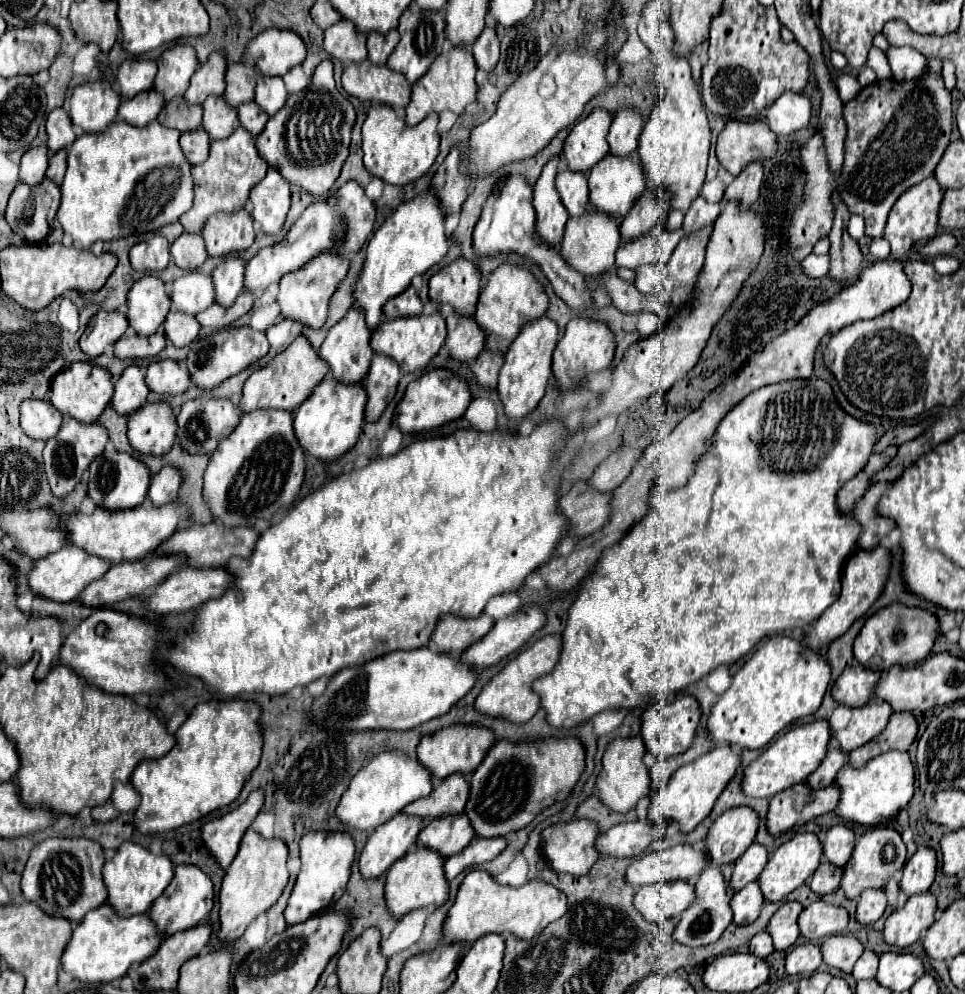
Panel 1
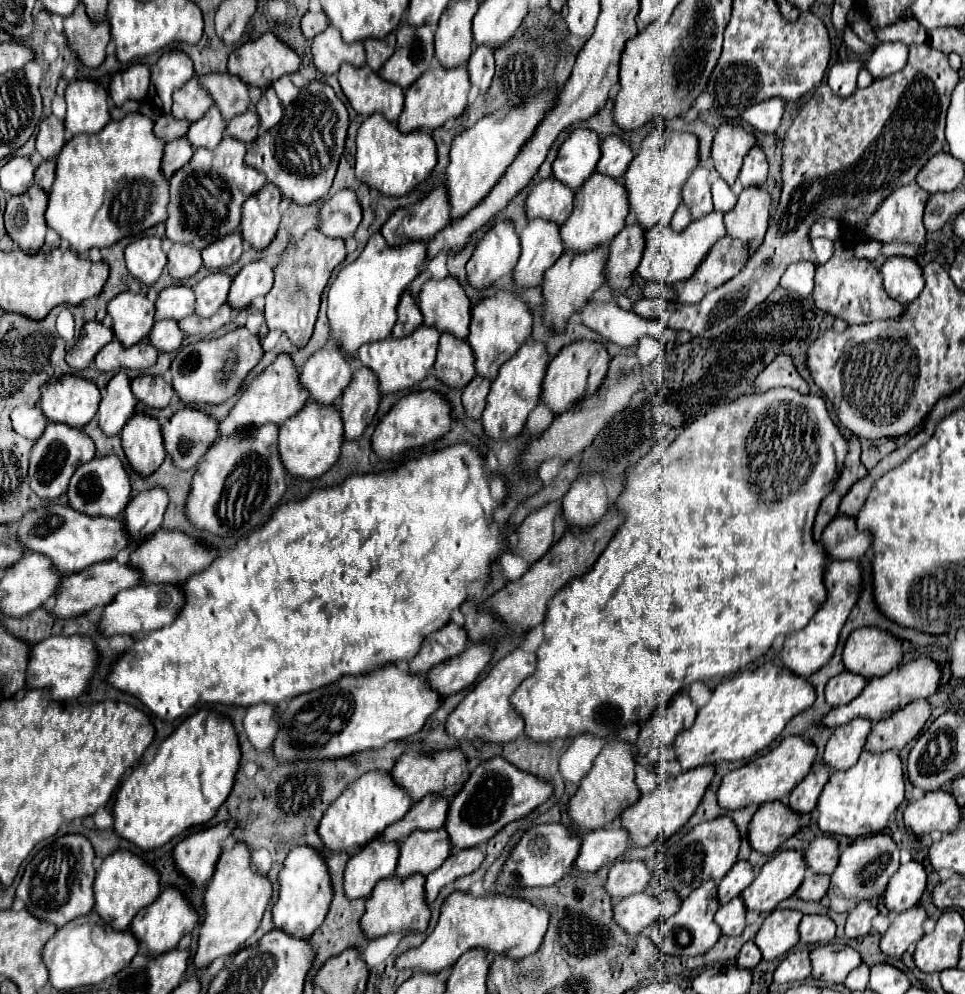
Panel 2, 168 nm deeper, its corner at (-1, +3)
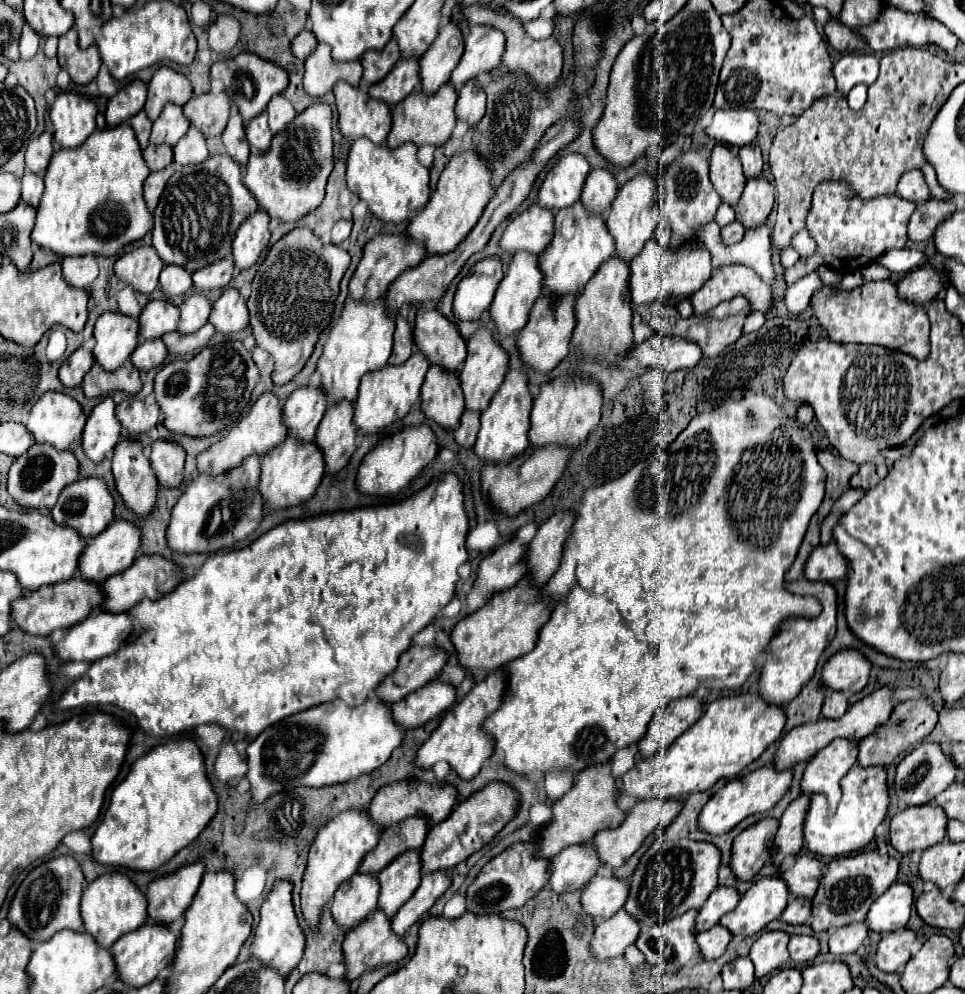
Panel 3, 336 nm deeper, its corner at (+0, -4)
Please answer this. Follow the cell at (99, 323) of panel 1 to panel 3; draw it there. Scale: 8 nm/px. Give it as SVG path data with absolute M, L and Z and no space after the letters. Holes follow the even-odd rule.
M78 348L66 362L62 362L58 378L60 378L60 382L62 382L64 386L68 386L68 388L80 386L84 374L92 368L92 364L94 364L94 354L92 354L92 350Z

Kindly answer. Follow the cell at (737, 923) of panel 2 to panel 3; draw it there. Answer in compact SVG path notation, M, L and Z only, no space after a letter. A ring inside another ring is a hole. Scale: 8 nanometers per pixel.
M718 924L718 926L710 928L710 930L700 932L696 940L698 940L700 948L702 948L702 958L712 960L712 958L718 958L718 956L724 954L724 950L728 948L728 944L732 940L732 934L722 924Z

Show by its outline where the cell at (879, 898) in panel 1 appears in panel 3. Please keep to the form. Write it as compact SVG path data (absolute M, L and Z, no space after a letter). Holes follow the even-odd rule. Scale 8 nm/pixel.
M858 922L854 926L842 926L842 928L834 930L830 936L830 952L834 956L856 952L864 944L868 932L870 930L864 922Z

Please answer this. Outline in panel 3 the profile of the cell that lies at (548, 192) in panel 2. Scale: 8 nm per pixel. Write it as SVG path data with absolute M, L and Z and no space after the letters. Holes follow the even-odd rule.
M532 204L528 210L512 218L502 234L500 246L508 254L516 254L518 250L538 254L546 248L546 242L550 242L550 234L554 234L554 212Z

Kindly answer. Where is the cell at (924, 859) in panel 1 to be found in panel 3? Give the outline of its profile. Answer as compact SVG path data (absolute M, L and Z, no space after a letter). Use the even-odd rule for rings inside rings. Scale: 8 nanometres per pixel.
M894 882L874 906L870 906L870 914L866 918L866 924L870 930L876 932L892 932L900 930L908 924L910 912L914 904L914 892L908 884Z

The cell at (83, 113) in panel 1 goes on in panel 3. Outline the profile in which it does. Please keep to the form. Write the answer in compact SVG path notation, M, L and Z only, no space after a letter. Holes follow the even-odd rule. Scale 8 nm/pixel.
M60 92L50 110L54 140L62 148L78 148L96 132L96 114L98 106L92 98L76 92Z

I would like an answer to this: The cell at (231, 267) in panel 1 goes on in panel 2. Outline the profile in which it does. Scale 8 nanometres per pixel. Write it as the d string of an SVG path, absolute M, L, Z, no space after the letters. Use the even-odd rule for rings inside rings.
M217 271L207 275L203 281L193 285L195 291L195 313L199 317L211 317L227 299L231 277Z

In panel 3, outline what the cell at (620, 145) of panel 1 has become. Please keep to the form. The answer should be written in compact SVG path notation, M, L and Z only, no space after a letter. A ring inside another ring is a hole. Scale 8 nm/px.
M594 168L594 170L590 170L590 174L586 178L580 200L588 210L602 214L610 208L616 194L618 194L618 182L616 182L614 174L606 168L602 168L602 170Z

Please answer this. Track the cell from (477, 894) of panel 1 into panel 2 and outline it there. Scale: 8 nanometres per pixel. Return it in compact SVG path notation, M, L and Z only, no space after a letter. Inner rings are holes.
M455 891L443 901L437 925L431 931L431 935L419 947L413 947L413 949L407 949L405 953L401 953L395 959L395 967L397 969L413 969L413 971L433 975L433 973L441 973L441 971L449 969L465 951L475 949L475 947L481 947L493 955L507 955L509 959L525 959L539 949L541 939L547 931L547 925L549 925L547 911L543 911L539 907L531 907L531 903L527 903L523 899L513 899L513 897L505 897L505 895L491 895L491 897L477 897L475 899L467 893Z

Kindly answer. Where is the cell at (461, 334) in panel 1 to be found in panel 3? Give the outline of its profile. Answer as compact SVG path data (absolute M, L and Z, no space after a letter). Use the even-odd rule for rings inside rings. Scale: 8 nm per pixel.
M430 366L422 386L422 410L430 420L444 428L454 428L458 424L464 412L464 394L458 372L446 374L442 366Z

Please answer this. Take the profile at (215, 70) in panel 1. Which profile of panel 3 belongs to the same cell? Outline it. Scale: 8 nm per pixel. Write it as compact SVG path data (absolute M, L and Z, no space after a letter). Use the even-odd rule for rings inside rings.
M168 104L162 116L154 122L150 142L174 146L188 132L188 128L190 128L190 122L186 122L186 116L182 114L182 106Z

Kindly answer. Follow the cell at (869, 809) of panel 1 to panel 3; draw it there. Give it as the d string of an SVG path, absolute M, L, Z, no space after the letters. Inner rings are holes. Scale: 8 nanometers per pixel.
M854 764L848 770L848 774L842 778L842 800L834 812L830 810L828 800L822 798L822 794L814 794L804 826L806 848L818 856L840 856L840 854L858 852L866 844L870 844L876 826L884 820L890 806L886 780L888 774L882 766L864 768L860 764Z

